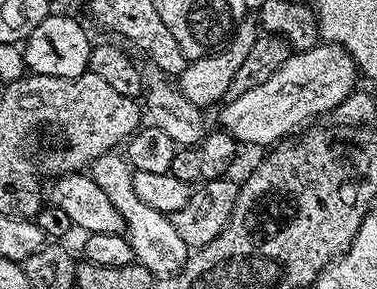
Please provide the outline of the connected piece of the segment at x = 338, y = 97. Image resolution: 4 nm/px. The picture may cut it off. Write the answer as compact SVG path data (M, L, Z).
M319 43L310 49L291 52L272 79L260 83L260 87L252 87L252 91L244 91L244 95L230 97L221 106L221 128L231 133L235 141L243 146L273 147L310 123L305 121L321 113L333 114L334 109L355 92L357 85L354 84L358 77L360 70L357 63L347 49L341 49L338 45Z

